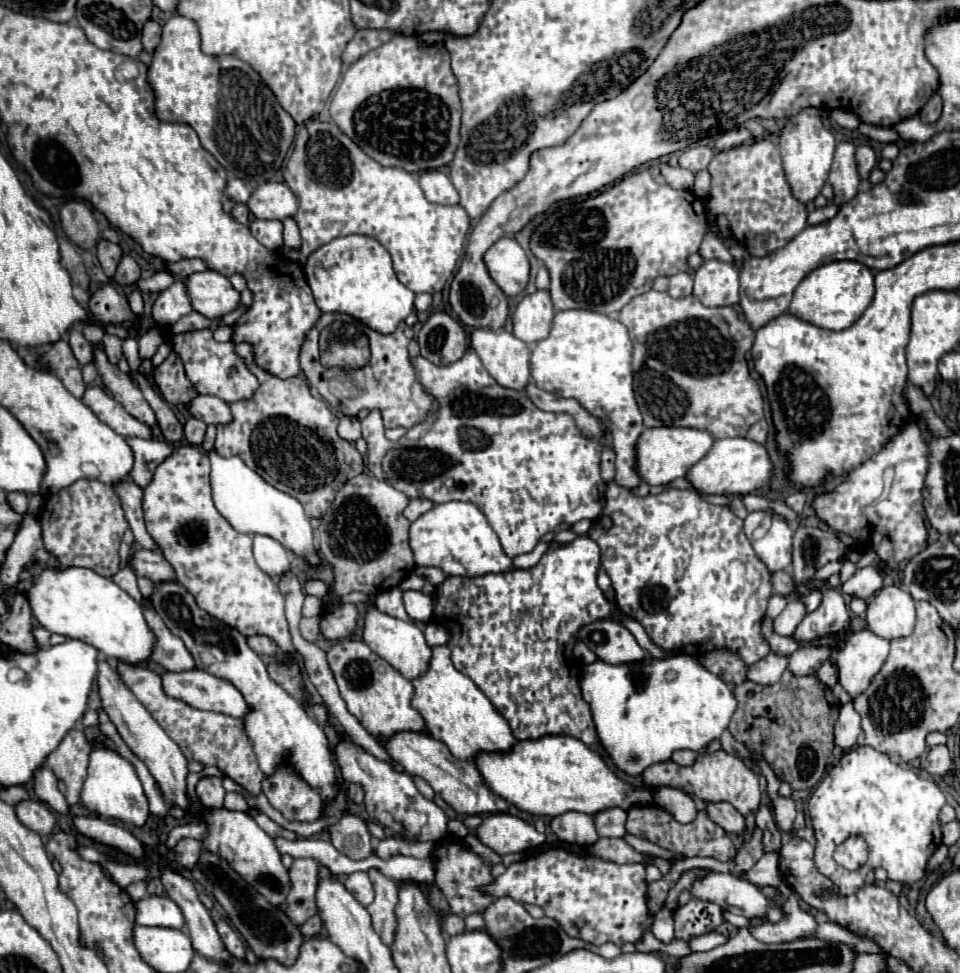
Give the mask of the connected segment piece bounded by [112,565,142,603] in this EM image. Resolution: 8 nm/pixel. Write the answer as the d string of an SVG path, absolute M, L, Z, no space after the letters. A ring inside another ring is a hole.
M126 565L126 567L120 569L116 575L112 575L112 581L114 581L118 587L122 587L132 599L138 599L138 603L142 601L142 595L140 595L140 591L138 591L138 587L136 587L136 575L134 575L134 571L132 571L130 565Z

